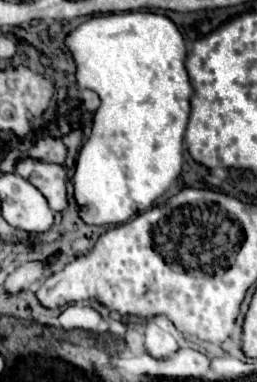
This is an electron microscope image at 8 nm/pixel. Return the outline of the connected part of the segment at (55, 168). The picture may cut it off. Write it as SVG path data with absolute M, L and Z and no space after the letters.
M26 158L16 164L16 170L30 184L40 188L50 208L62 212L68 206L66 198L66 168L60 164L42 164L38 160Z

